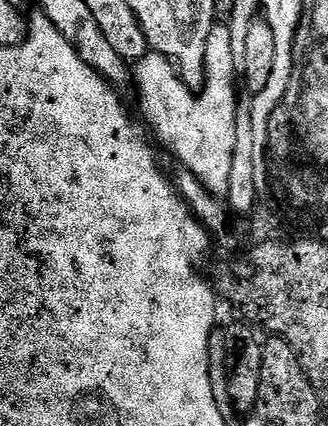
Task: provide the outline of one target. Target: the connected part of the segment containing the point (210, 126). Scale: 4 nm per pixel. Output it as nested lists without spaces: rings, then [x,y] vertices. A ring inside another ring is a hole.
[[[215,25],[210,31],[206,42],[204,86],[197,94],[179,79],[173,63],[163,55],[148,53],[143,59],[137,60],[135,67],[132,79],[135,84],[138,82],[142,115],[150,122],[155,137],[183,163],[182,167],[187,172],[198,178],[210,194],[224,197],[228,193],[228,177],[232,173],[238,115],[234,97],[236,72],[229,26]]]

